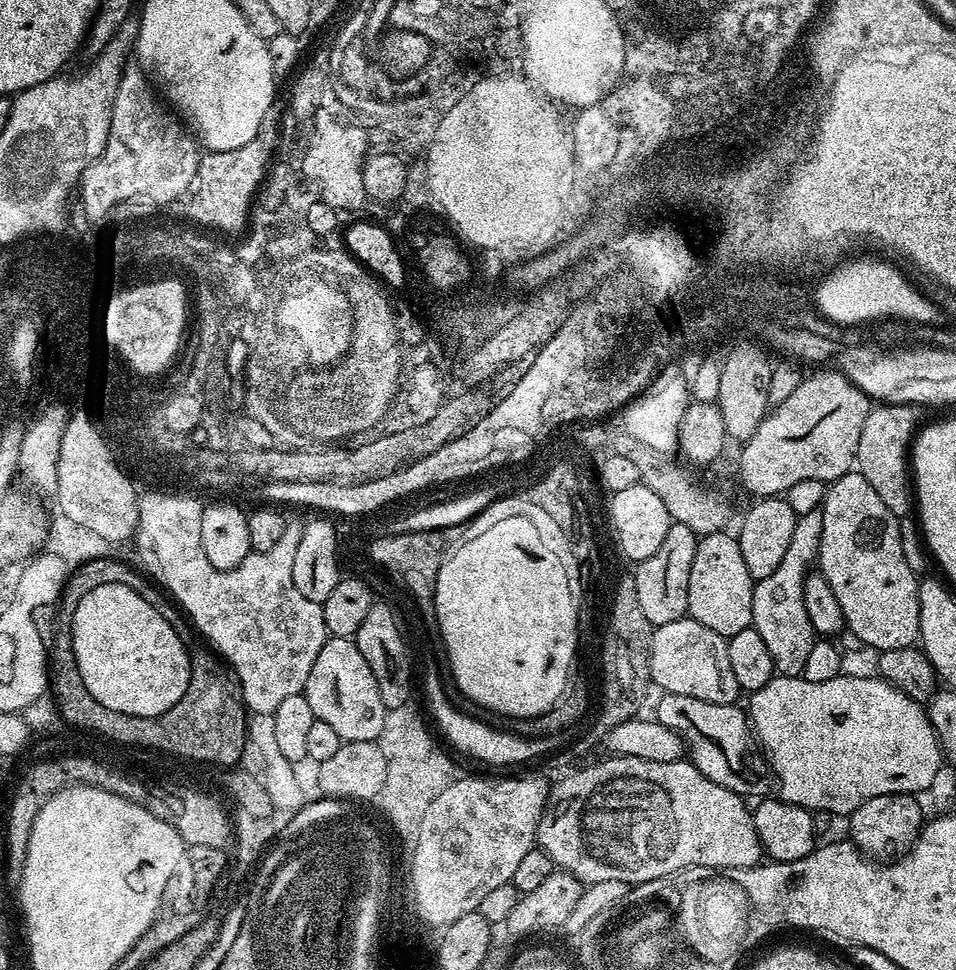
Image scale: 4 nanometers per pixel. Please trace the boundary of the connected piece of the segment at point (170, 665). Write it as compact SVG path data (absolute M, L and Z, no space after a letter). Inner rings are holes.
M110 582L89 588L74 611L71 632L74 658L86 689L111 710L161 712L189 681L187 662L178 654L181 639L174 626L130 586Z

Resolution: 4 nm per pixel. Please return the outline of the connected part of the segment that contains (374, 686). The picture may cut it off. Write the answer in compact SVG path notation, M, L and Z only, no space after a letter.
M329 636L328 641L318 650L318 658L310 669L310 678L306 678L306 686L302 695L306 702L310 702L310 710L318 720L326 722L327 725L340 736L344 742L366 742L377 741L382 734L382 724L386 719L388 709L382 702L382 694L378 694L378 682L374 678L374 670L362 658L362 650L358 650L355 639L347 636Z

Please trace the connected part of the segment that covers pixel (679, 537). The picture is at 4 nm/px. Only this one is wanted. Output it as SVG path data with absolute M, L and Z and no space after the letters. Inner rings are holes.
M673 522L662 538L662 546L650 554L650 558L639 561L633 571L634 590L639 606L652 626L682 620L688 616L688 591L690 590L690 566L694 563L694 550L698 537L690 526Z

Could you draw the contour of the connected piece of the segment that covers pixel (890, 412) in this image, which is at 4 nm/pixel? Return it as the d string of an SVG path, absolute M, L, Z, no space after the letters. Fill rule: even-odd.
M877 403L865 419L856 451L856 468L878 493L886 508L898 518L907 517L912 507L912 486L908 453L918 431L915 407L906 404Z

